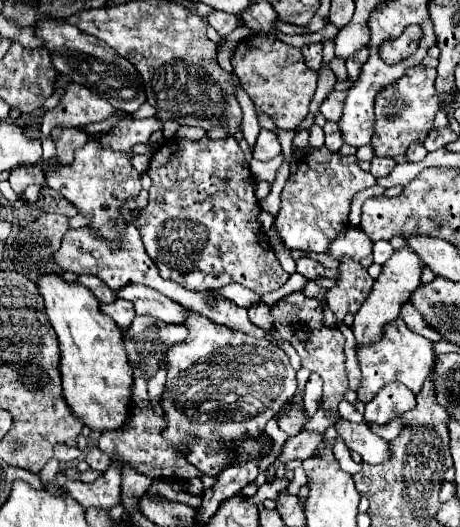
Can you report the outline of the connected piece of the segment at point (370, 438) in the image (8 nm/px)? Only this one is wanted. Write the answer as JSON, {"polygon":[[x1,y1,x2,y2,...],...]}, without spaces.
{"polygon":[[339,418,335,428,337,428,337,434,349,446,349,450,355,450,363,458,363,462,375,466,375,464,381,464,391,458,389,442,383,440,381,436,377,436,375,432,371,432,365,422,351,424,351,422,343,422]]}

